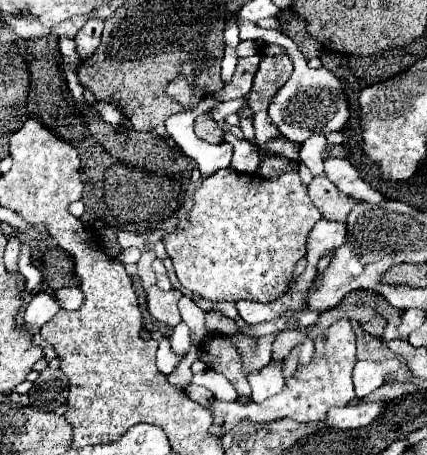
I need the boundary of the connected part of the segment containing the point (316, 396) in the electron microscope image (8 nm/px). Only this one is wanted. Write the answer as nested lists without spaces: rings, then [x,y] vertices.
[[[344,318],[330,326],[322,336],[316,338],[316,352],[314,362],[302,370],[294,372],[294,376],[286,382],[284,390],[260,404],[256,402],[224,402],[214,398],[212,406],[208,408],[214,416],[214,424],[210,432],[214,436],[228,434],[238,422],[250,420],[254,424],[274,422],[280,418],[292,418],[296,422],[312,422],[312,420],[324,420],[328,408],[332,406],[346,406],[354,398],[354,386],[352,386],[352,368],[356,364],[356,338],[354,330],[350,326],[350,320]]]

